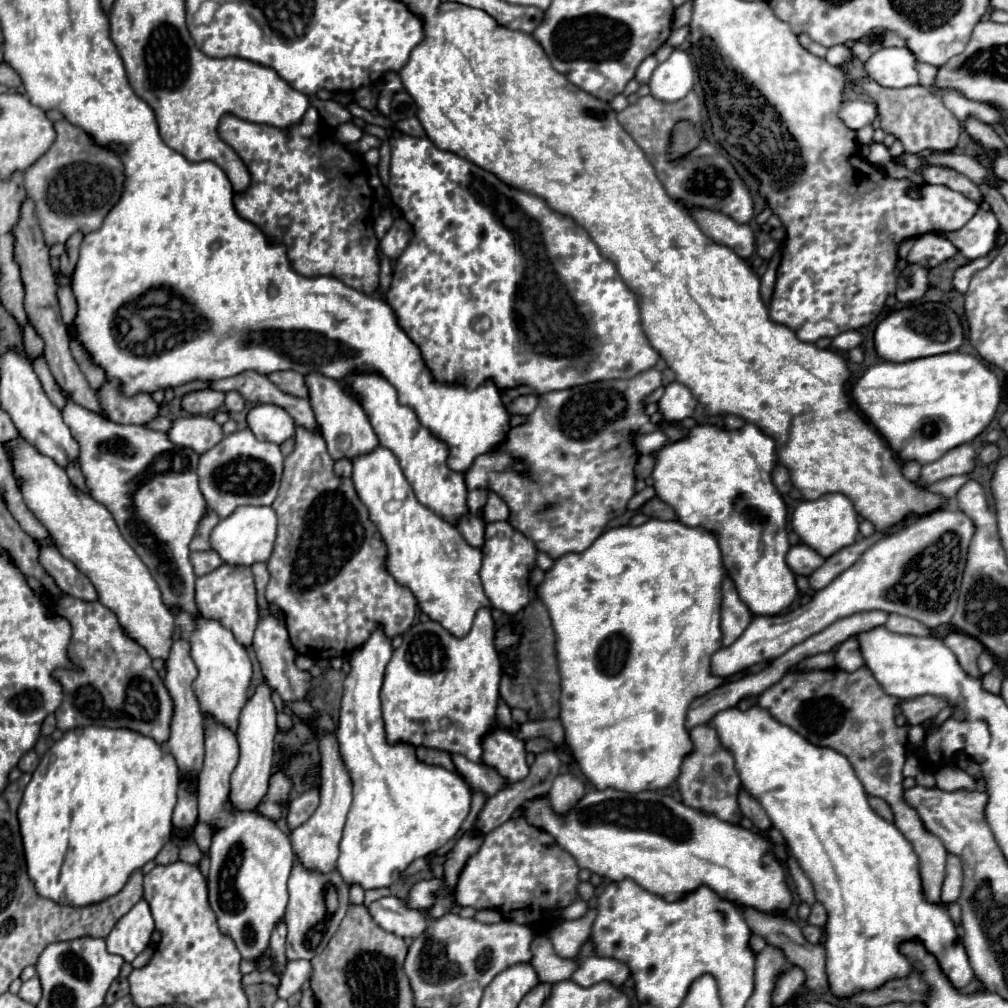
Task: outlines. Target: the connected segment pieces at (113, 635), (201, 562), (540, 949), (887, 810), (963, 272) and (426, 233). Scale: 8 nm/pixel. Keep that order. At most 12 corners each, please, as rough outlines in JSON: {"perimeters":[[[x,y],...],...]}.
{"perimeters":[[[52,596],[72,624],[56,726],[170,736],[148,652],[100,602]],[[214,550],[190,552],[196,576],[222,564]],[[546,936],[532,942],[540,982],[568,980],[578,964],[560,958]],[[870,796],[872,810],[886,822],[894,822],[886,800]],[[998,248],[956,270],[954,288],[966,292],[970,276],[992,262]],[[428,138],[388,304],[436,380],[658,362],[588,232]]]}

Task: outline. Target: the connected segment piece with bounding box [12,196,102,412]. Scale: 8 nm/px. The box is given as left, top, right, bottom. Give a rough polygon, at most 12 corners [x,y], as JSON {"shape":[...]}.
{"shape":[[26,196],[12,228],[24,310],[58,386],[92,412],[96,390],[70,352],[48,246]]}

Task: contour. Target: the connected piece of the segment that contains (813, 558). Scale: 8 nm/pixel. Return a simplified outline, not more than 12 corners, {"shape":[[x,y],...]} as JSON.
{"shape":[[806,544],[790,548],[786,564],[810,576],[824,558]]}

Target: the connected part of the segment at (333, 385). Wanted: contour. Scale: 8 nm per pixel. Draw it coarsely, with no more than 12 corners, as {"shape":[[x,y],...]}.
{"shape":[[306,374],[308,402],[334,460],[378,446],[340,380]]}

